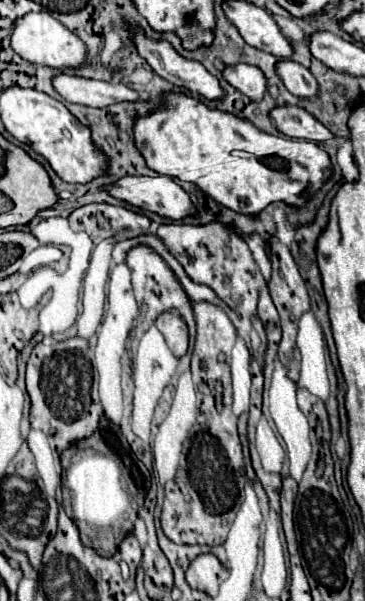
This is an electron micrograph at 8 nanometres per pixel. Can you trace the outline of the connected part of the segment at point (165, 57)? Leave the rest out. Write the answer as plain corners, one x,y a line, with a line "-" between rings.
137,32
135,46
139,54
149,62
149,66
167,82
197,92
207,100
223,100
225,92
219,80
207,72
199,62
179,56
173,46
165,40
149,40
145,34

